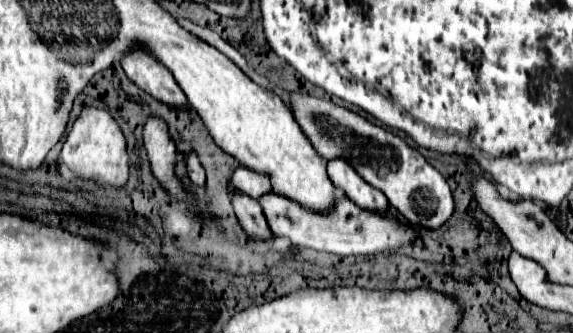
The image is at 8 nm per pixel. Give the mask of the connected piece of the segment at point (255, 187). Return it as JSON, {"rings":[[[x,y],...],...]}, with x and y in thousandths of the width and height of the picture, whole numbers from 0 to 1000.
{"rings":[[[414,502],[410,508],[410,520],[403,532],[403,556],[417,580],[428,580],[428,586],[445,592],[445,598],[452,598],[455,586],[473,574],[473,538],[459,520],[438,514],[431,502]]]}

